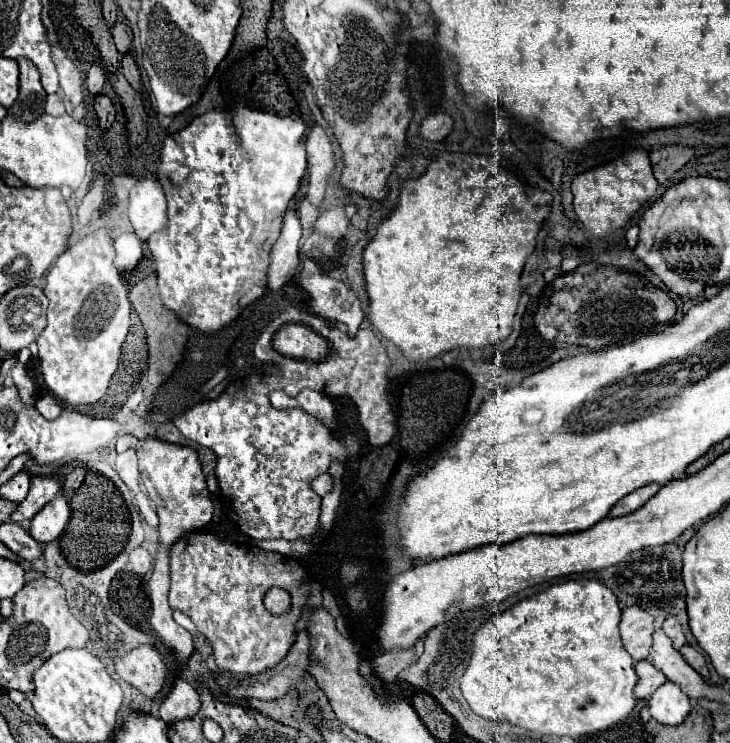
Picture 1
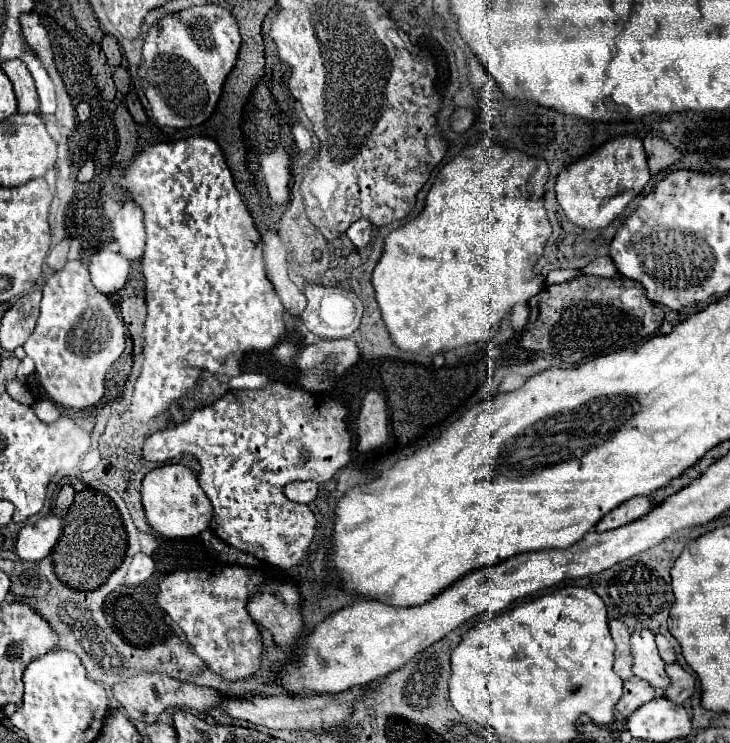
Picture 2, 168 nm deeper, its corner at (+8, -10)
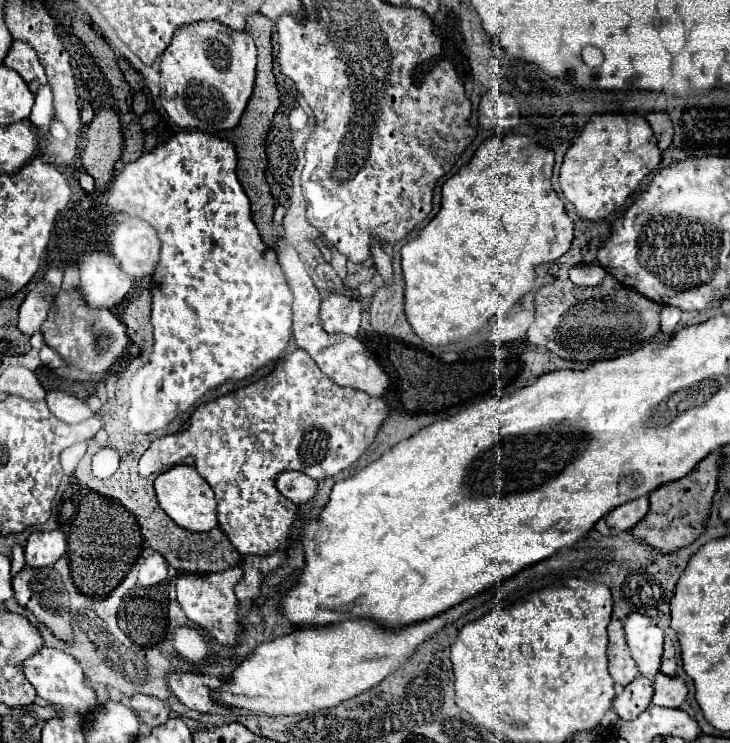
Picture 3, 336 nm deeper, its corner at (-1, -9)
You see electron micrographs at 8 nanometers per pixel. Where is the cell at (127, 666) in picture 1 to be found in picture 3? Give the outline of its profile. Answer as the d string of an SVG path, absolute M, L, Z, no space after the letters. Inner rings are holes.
M134 693L130 697L130 707L150 727L160 727L162 723L168 721L168 715L170 715L170 709L168 709L166 701L162 701L158 697L152 697L152 695Z

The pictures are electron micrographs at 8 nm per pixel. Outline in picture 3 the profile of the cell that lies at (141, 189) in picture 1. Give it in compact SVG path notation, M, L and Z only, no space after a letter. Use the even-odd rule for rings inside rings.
M128 217L116 227L108 243L122 269L134 279L150 277L154 273L160 243L156 241L156 231L150 227L150 223Z

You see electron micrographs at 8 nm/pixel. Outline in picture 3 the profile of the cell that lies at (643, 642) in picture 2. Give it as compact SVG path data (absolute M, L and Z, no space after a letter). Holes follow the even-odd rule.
M632 613L624 621L624 631L632 657L640 669L640 675L646 675L650 681L656 681L662 663L662 651L664 651L662 629L648 615Z

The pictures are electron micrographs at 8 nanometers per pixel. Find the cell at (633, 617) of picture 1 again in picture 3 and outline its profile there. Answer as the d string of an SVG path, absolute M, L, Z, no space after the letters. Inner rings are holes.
M612 619L608 625L608 637L610 637L610 645L608 645L610 675L614 677L614 681L618 685L626 687L628 683L632 683L638 677L638 667L630 655L626 639L624 639L624 621Z

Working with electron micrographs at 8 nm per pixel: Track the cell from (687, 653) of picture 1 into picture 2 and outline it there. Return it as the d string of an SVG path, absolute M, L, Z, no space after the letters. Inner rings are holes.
M675 662L675 664L669 664L665 668L665 672L667 672L667 676L669 676L671 682L663 690L663 694L661 694L663 698L667 698L667 700L671 700L675 704L683 704L687 698L693 696L693 692L695 692L695 678L687 670L683 670Z

